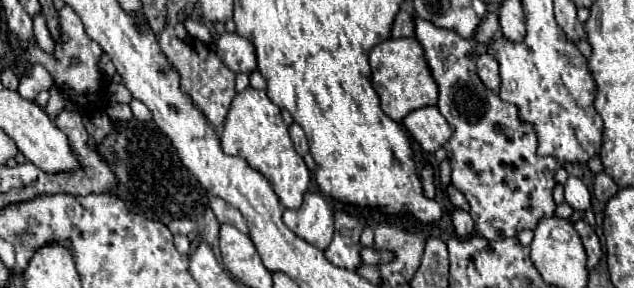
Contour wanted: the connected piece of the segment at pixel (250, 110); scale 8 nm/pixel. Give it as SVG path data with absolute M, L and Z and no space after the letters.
M247 87L243 93L235 95L223 125L221 147L227 155L237 155L245 159L249 167L265 175L283 207L287 209L301 207L303 195L311 183L311 175L303 157L297 155L297 151L293 149L287 125L281 119L281 109L267 97L265 91Z

